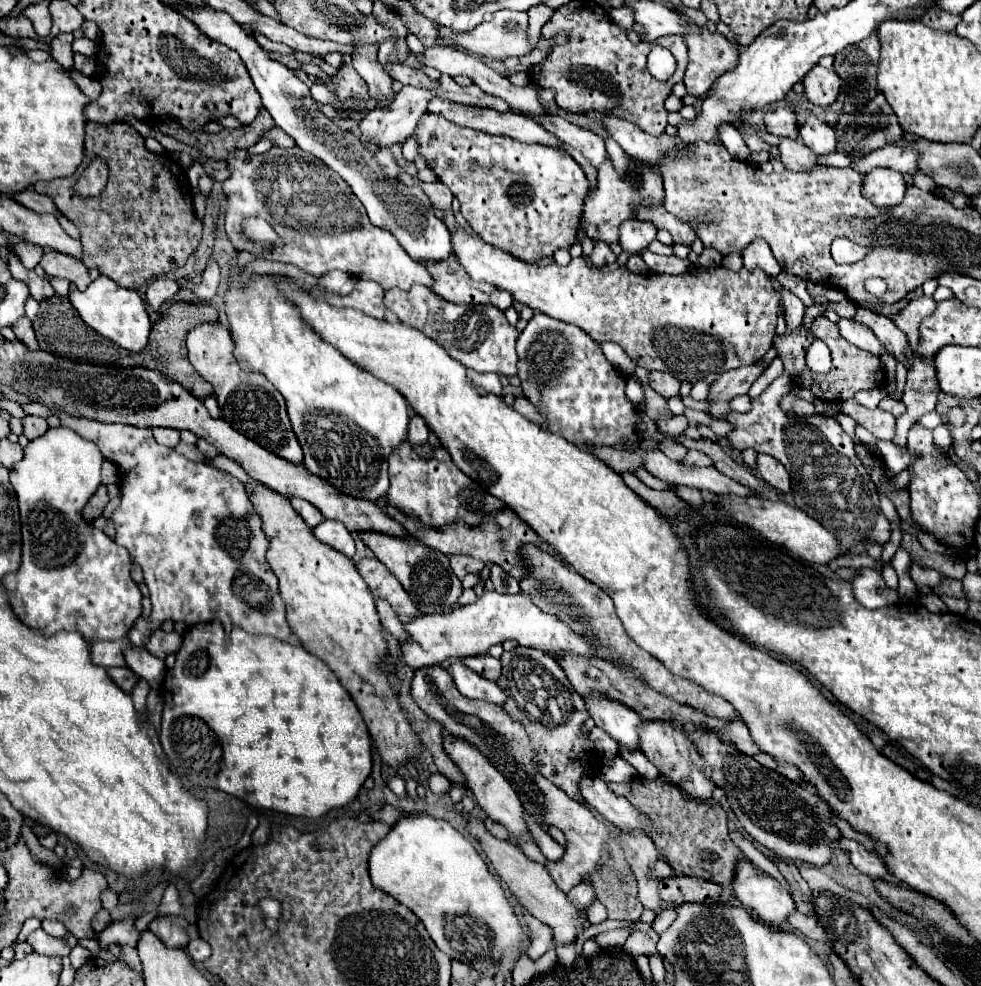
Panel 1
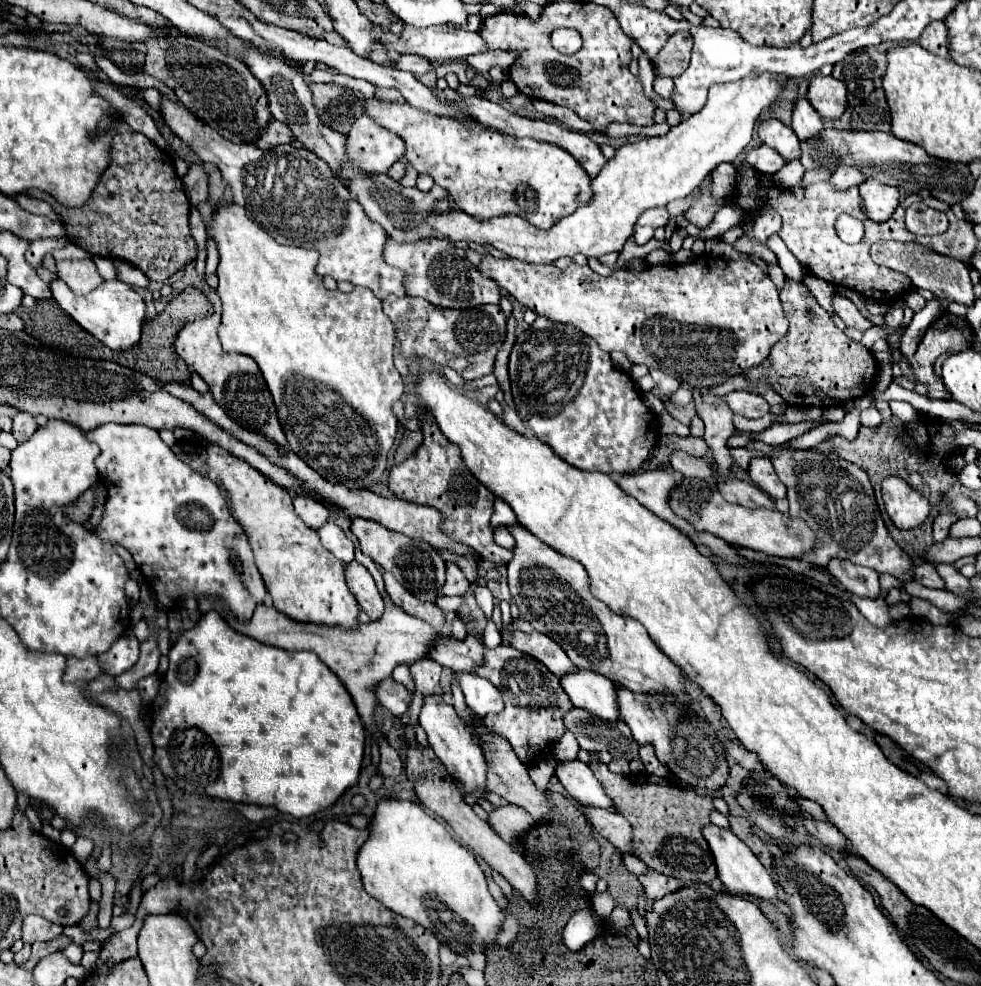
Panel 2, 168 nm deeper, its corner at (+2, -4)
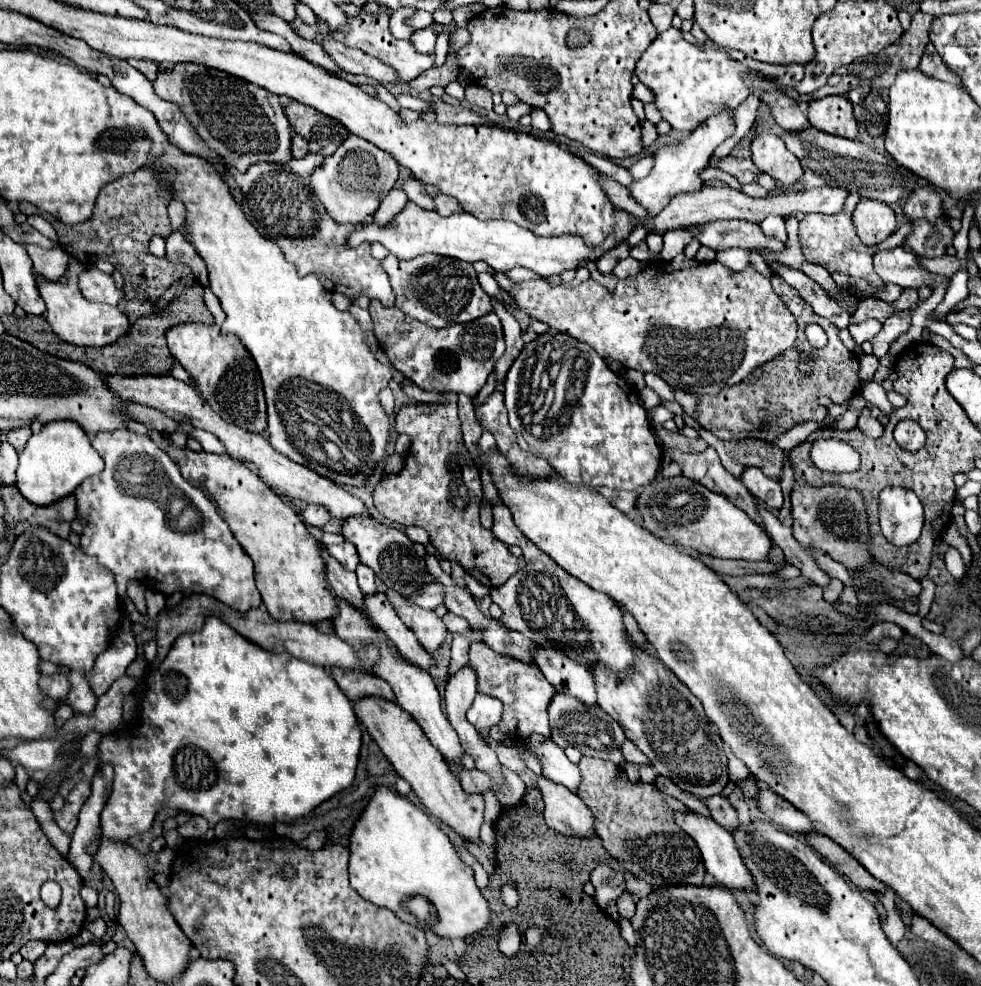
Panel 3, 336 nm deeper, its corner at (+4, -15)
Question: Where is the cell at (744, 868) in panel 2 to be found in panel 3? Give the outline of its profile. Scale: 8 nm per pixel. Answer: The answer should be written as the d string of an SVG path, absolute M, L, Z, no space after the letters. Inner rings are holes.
M676 811L674 813L674 821L696 841L696 845L698 845L698 849L702 853L704 867L706 867L708 873L714 875L714 879L716 879L718 885L728 887L728 889L754 889L752 875L748 875L748 869L740 861L740 855L738 855L738 849L734 845L734 839L732 839L730 831L726 831L714 819L704 817L704 815L698 815L694 811L688 811L688 813Z

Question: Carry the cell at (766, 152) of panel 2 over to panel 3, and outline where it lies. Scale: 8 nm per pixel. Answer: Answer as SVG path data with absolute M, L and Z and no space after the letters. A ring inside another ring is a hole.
M724 157L724 159L710 159L708 161L708 167L716 167L732 177L736 177L740 183L752 183L756 181L756 173L758 173L758 167L750 161L750 159L736 159L736 157Z

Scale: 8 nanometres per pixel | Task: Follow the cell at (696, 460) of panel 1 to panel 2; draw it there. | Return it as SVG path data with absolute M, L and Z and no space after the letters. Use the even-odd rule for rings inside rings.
M674 468L624 474L618 478L618 486L622 486L626 494L636 498L642 506L646 506L650 512L654 512L662 520L686 532L690 524L684 522L680 516L676 516L668 506L668 492L672 492L680 482L682 482L682 474Z

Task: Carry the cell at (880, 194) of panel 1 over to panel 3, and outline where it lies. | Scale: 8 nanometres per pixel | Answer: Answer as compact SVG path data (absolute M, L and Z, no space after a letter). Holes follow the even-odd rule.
M862 199L852 215L852 223L860 241L868 247L874 247L894 233L896 215L886 203Z

